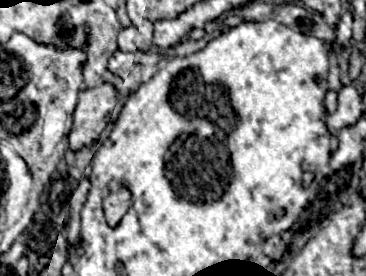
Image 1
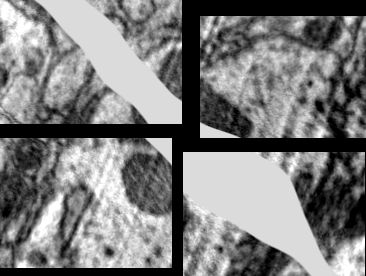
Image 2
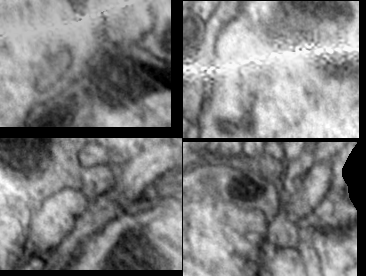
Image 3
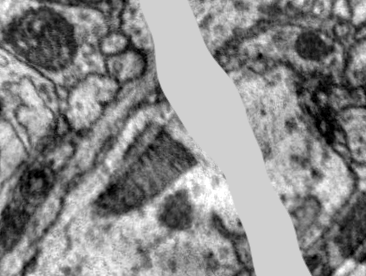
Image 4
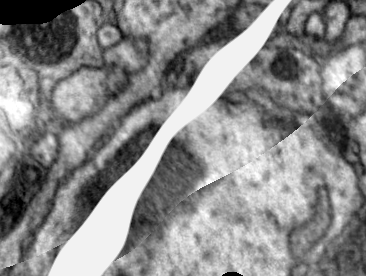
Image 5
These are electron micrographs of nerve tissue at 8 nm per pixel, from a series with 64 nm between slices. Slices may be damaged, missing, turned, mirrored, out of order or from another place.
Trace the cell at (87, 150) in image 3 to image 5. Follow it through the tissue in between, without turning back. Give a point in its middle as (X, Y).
(108, 35)

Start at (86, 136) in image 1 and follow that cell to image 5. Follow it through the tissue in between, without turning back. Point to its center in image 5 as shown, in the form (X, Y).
(90, 86)

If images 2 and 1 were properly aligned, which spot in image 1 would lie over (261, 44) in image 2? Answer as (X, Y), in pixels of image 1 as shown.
(250, 31)

